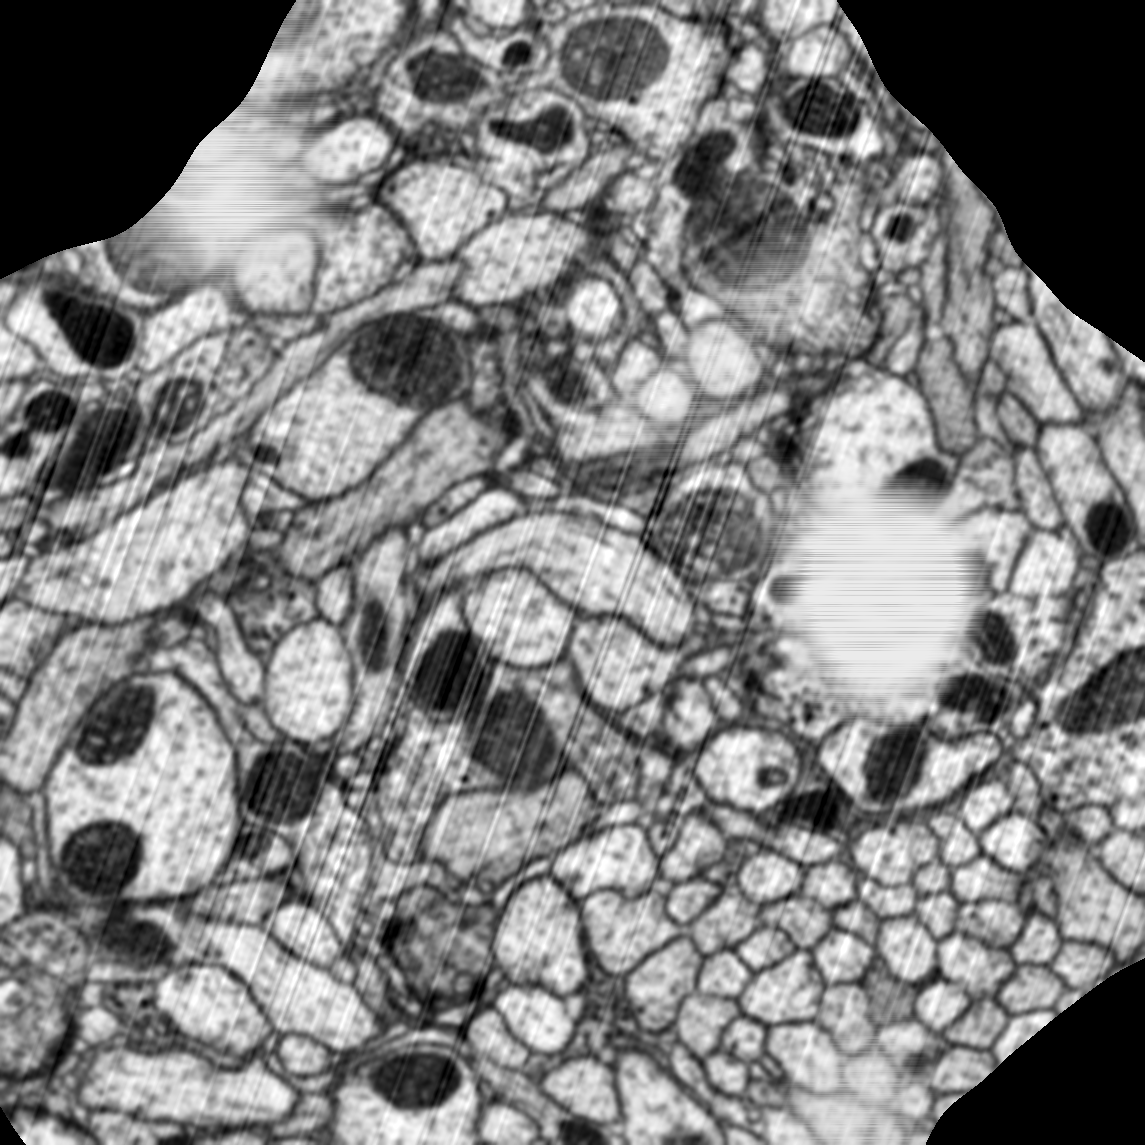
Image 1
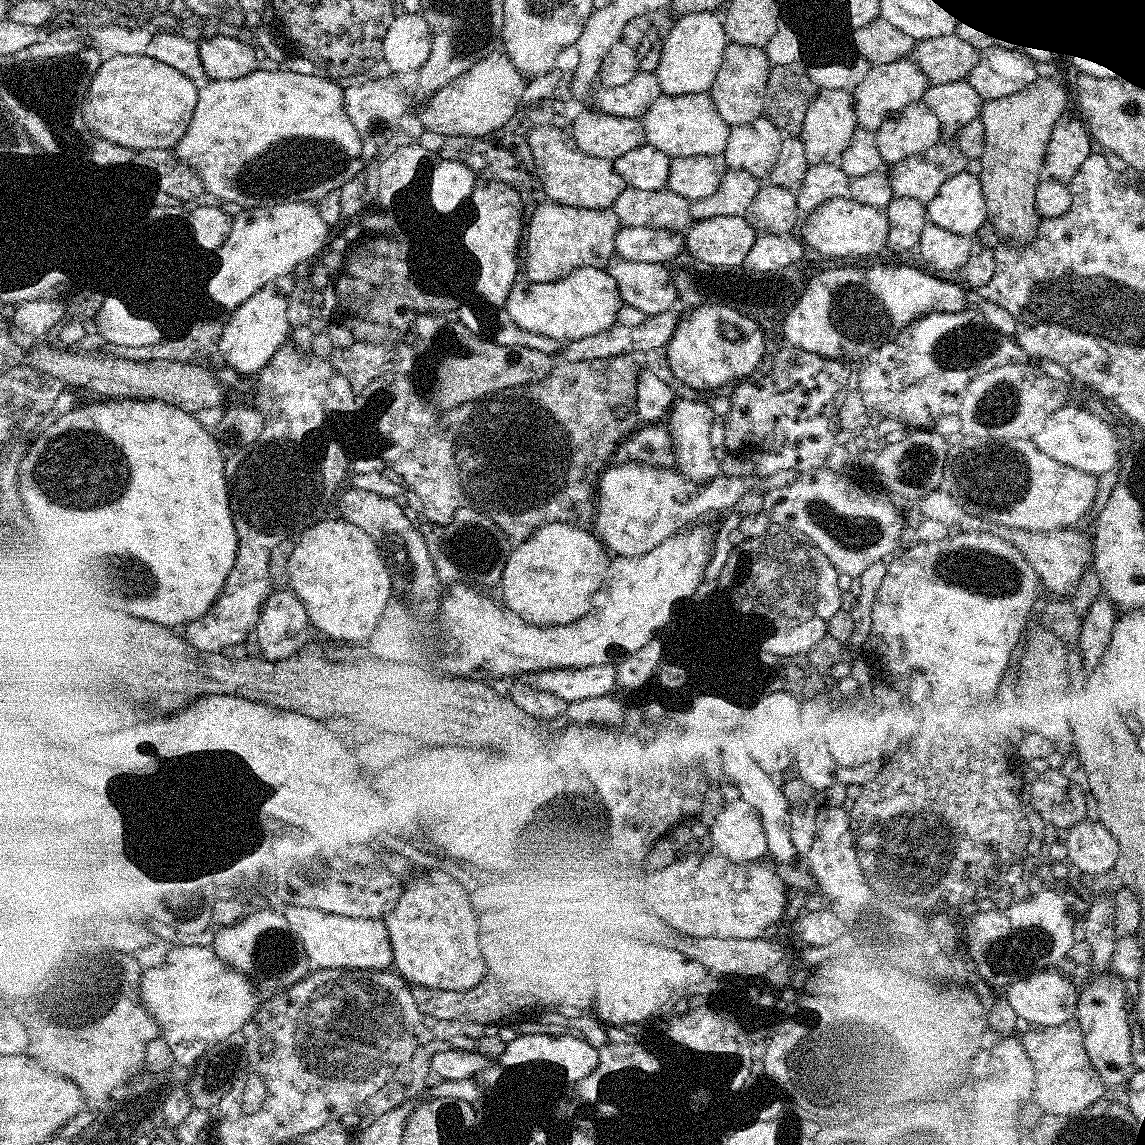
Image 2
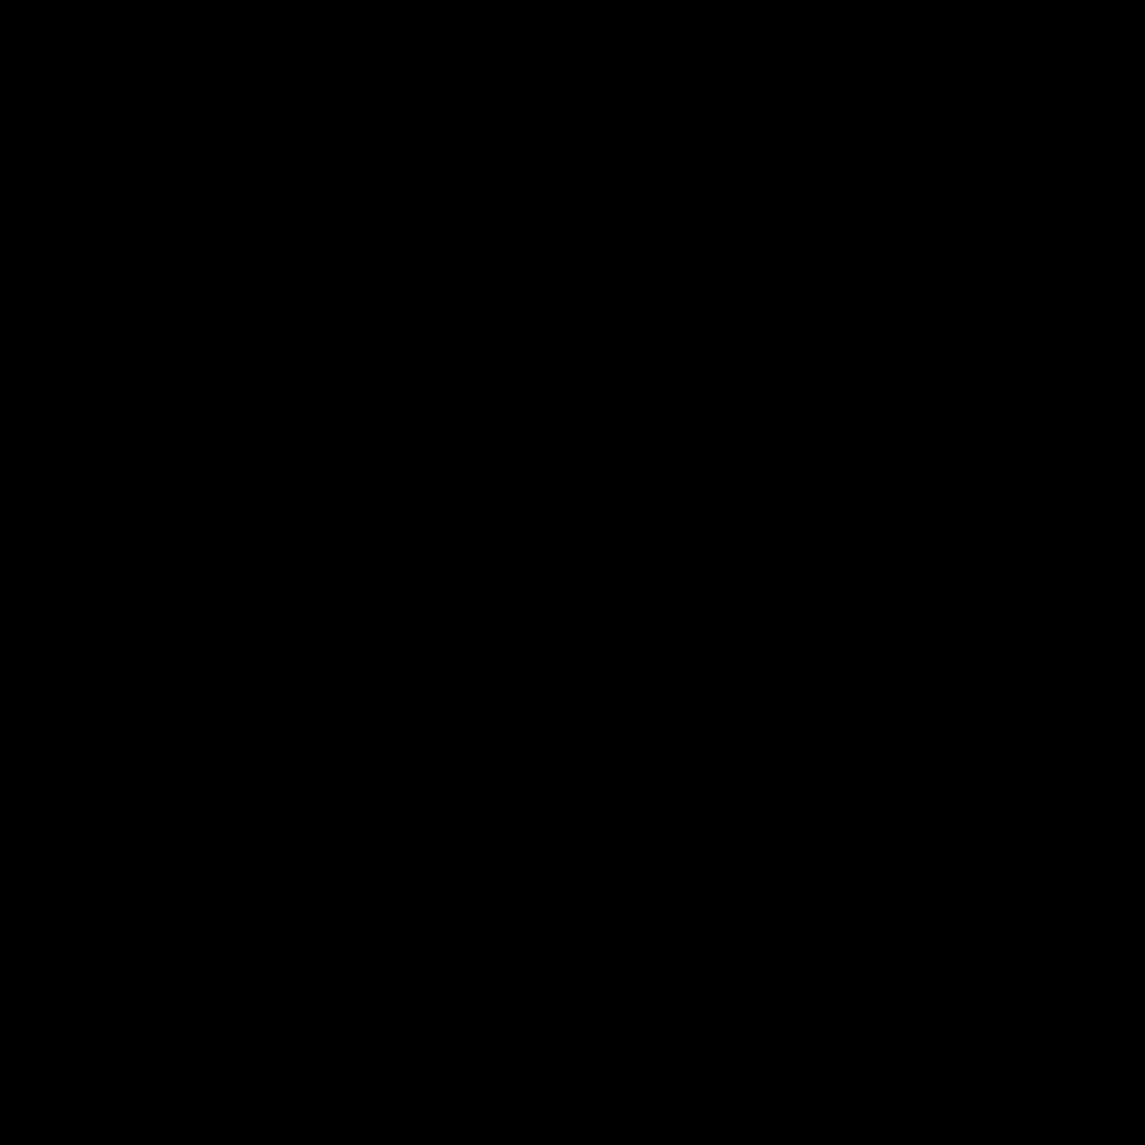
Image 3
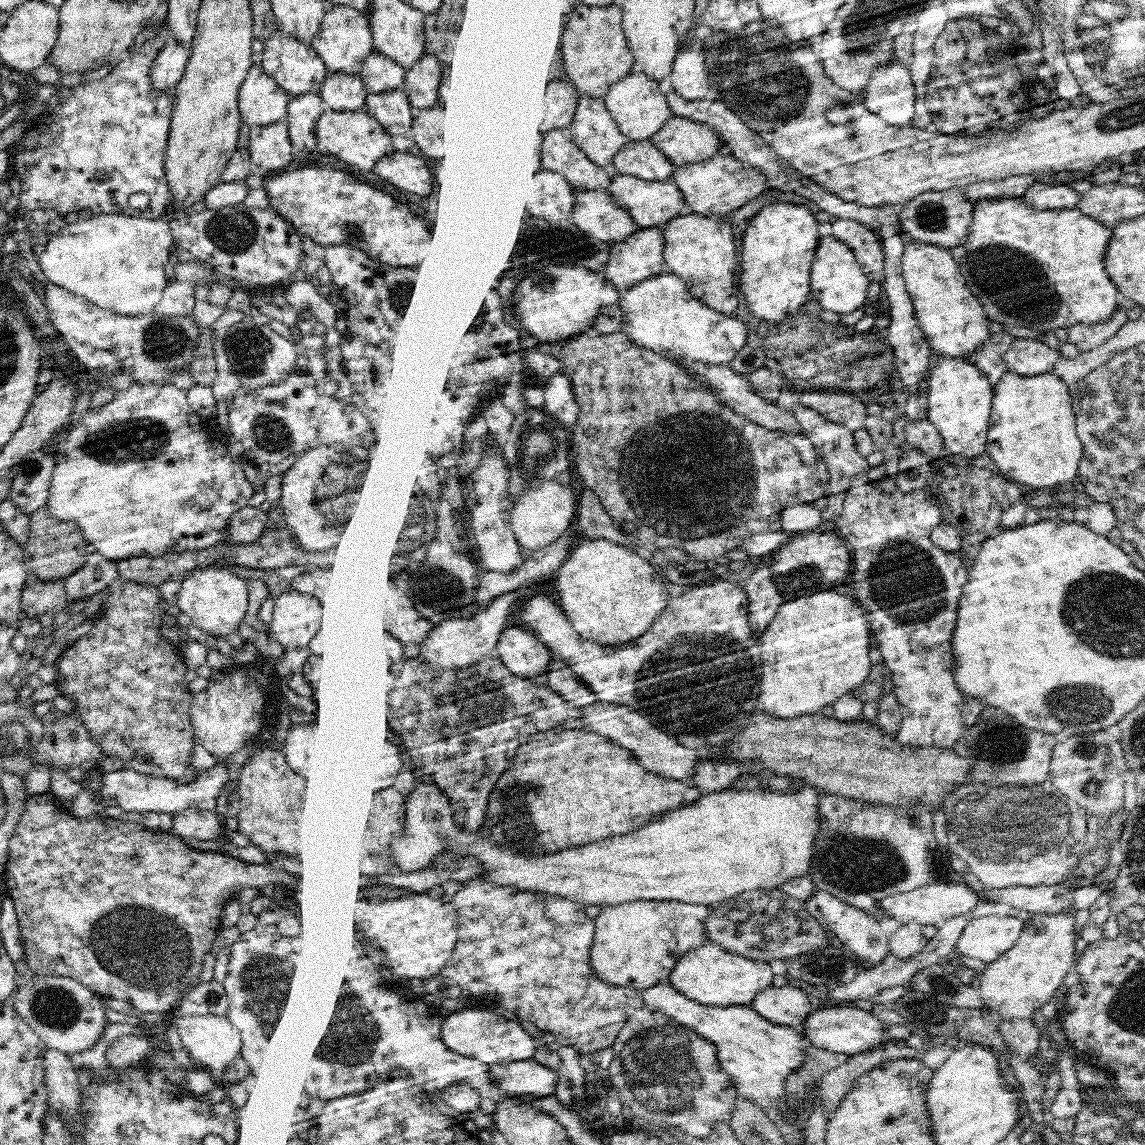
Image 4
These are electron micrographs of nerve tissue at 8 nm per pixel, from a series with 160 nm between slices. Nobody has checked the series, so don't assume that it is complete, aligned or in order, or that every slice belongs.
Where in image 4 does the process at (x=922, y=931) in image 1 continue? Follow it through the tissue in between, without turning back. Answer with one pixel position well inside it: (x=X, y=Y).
(x=396, y=31)

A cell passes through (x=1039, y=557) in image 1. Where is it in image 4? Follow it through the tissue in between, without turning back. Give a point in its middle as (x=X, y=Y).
(x=117, y=263)

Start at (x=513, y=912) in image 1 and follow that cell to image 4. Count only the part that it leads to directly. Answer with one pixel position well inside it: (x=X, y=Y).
(x=781, y=239)

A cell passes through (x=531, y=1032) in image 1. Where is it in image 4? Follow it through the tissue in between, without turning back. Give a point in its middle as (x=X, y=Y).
(x=836, y=282)

